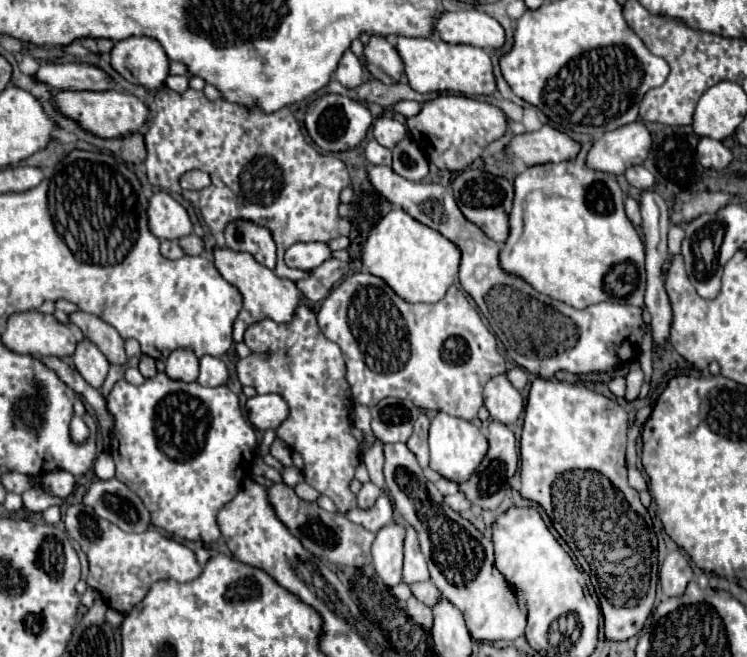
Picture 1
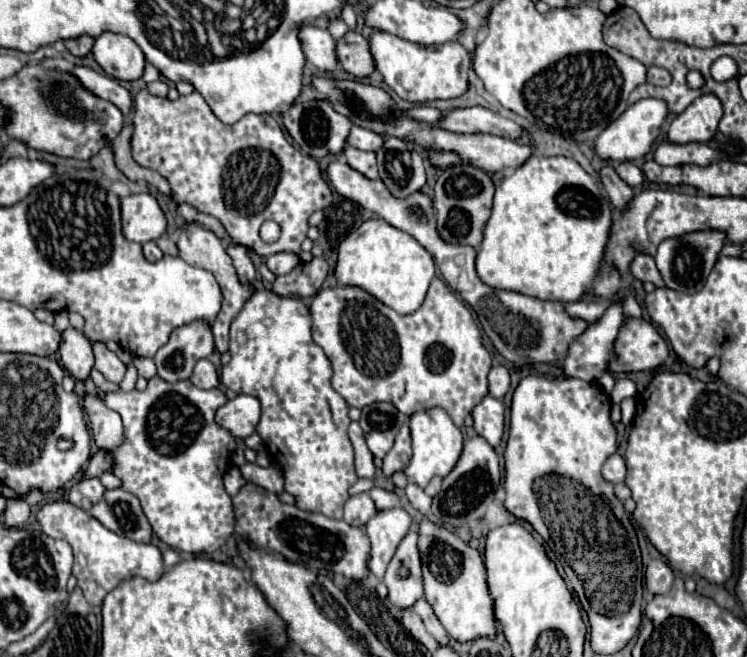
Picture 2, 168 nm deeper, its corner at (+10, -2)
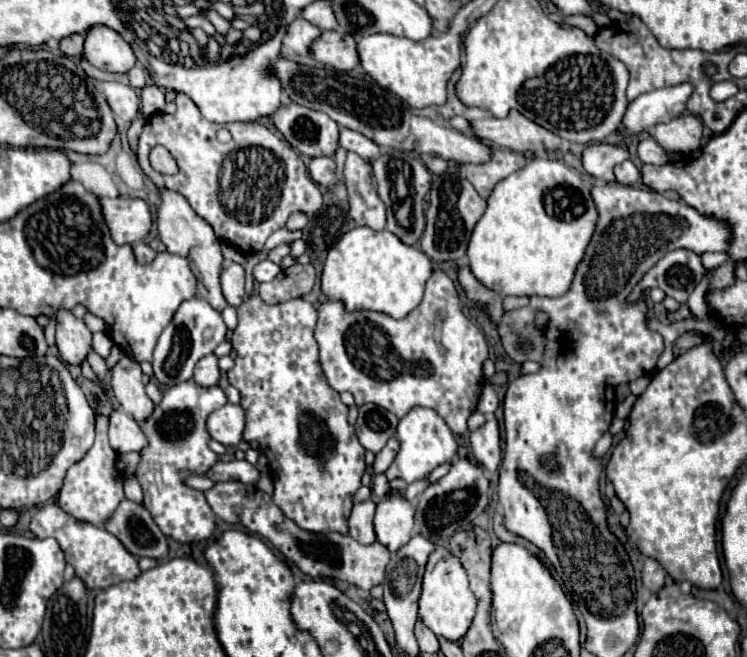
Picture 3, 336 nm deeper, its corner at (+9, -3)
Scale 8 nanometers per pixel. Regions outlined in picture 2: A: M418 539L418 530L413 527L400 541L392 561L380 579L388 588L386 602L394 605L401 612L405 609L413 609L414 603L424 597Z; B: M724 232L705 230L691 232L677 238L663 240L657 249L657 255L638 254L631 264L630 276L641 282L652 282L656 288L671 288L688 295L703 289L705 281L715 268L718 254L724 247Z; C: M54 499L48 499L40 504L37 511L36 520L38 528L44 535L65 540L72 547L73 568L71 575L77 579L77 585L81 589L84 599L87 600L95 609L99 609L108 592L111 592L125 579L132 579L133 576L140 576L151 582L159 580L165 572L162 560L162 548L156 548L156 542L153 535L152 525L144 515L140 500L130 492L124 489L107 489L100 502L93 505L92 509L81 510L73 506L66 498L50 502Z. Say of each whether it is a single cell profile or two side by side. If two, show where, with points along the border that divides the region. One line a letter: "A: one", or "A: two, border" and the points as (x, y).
A: one
B: two, border (653, 256), (655, 267), (665, 286)
C: two, border (88, 511), (105, 527), (119, 535), (125, 535), (138, 542), (154, 542)

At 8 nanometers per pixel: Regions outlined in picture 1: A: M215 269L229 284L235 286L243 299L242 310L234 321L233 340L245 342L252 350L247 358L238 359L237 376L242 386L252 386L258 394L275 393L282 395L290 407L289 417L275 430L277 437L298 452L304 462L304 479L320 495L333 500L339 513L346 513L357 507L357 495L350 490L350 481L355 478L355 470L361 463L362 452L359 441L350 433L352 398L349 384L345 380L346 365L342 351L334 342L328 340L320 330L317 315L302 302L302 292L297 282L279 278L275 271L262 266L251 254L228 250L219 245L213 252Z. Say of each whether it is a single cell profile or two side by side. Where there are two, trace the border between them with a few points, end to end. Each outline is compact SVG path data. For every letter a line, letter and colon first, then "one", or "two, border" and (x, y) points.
A: two, border (302, 302), (290, 321), (280, 323), (262, 318), (253, 323), (243, 332), (243, 341)

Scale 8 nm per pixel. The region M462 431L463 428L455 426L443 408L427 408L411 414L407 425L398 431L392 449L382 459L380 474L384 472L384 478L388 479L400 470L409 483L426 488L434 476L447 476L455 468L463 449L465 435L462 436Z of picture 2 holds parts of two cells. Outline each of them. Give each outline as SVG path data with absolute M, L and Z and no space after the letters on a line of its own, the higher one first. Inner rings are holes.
M427 408L411 414L407 423L412 439L412 458L403 470L408 482L426 488L430 480L438 475L444 477L455 468L462 454L465 435L463 428L454 425L443 408Z
M408 425L402 426L396 435L392 449L382 459L380 474L384 472L388 479L394 472L403 470L412 458L412 439Z

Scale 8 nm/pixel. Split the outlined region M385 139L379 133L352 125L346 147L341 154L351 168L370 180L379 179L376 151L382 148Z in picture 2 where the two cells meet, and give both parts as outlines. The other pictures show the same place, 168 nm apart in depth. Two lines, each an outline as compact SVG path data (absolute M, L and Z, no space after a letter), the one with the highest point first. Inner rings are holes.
M352 125L346 143L348 146L360 149L363 152L375 152L382 148L385 139L379 133L361 128L361 126Z
M346 145L341 156L351 168L360 172L365 178L370 180L379 179L375 152L363 152L360 149Z

